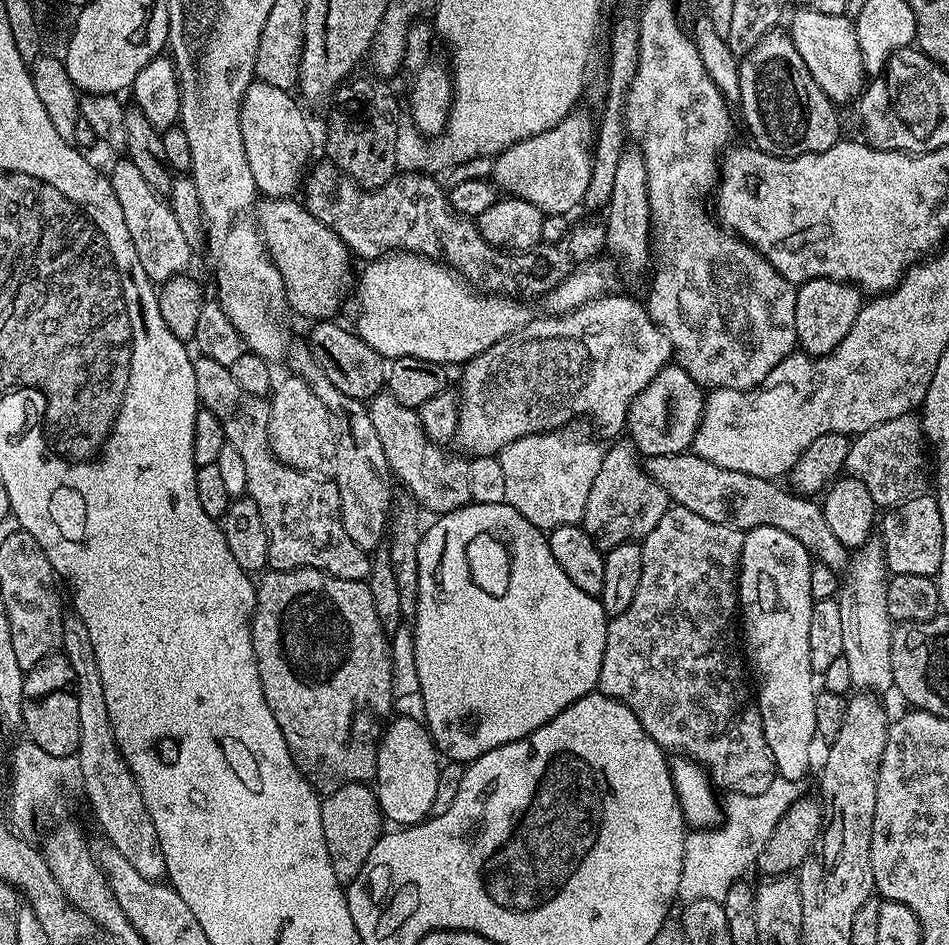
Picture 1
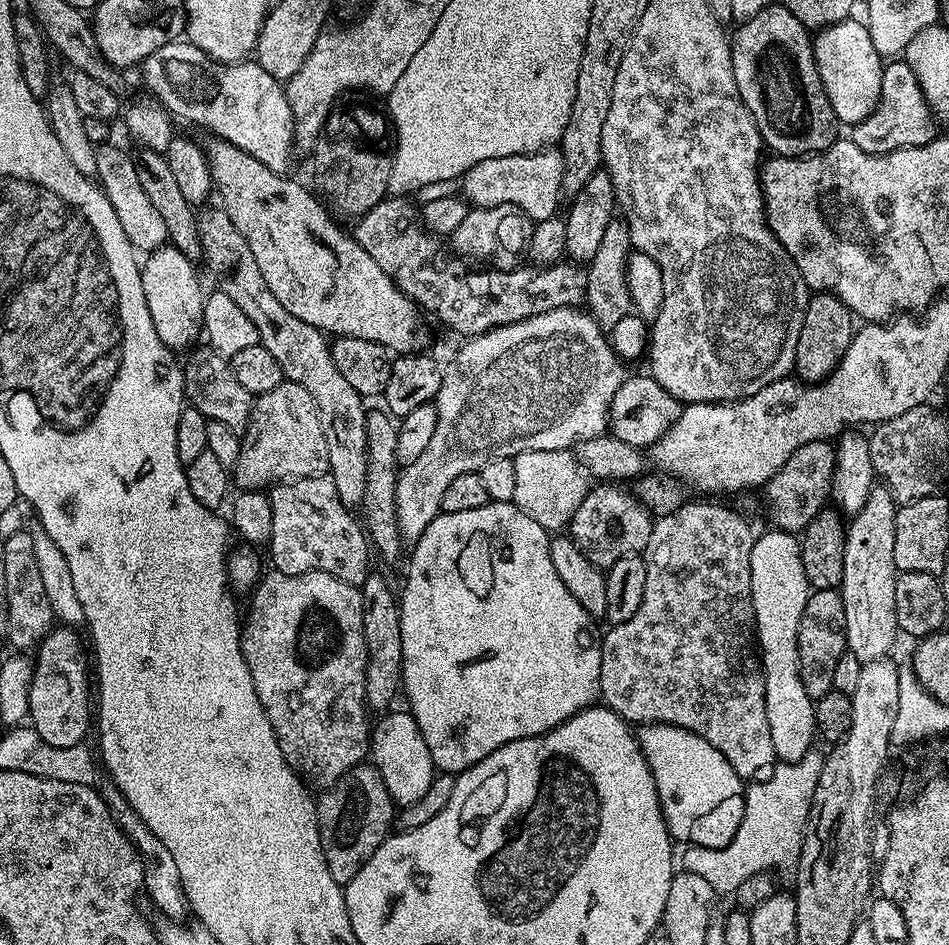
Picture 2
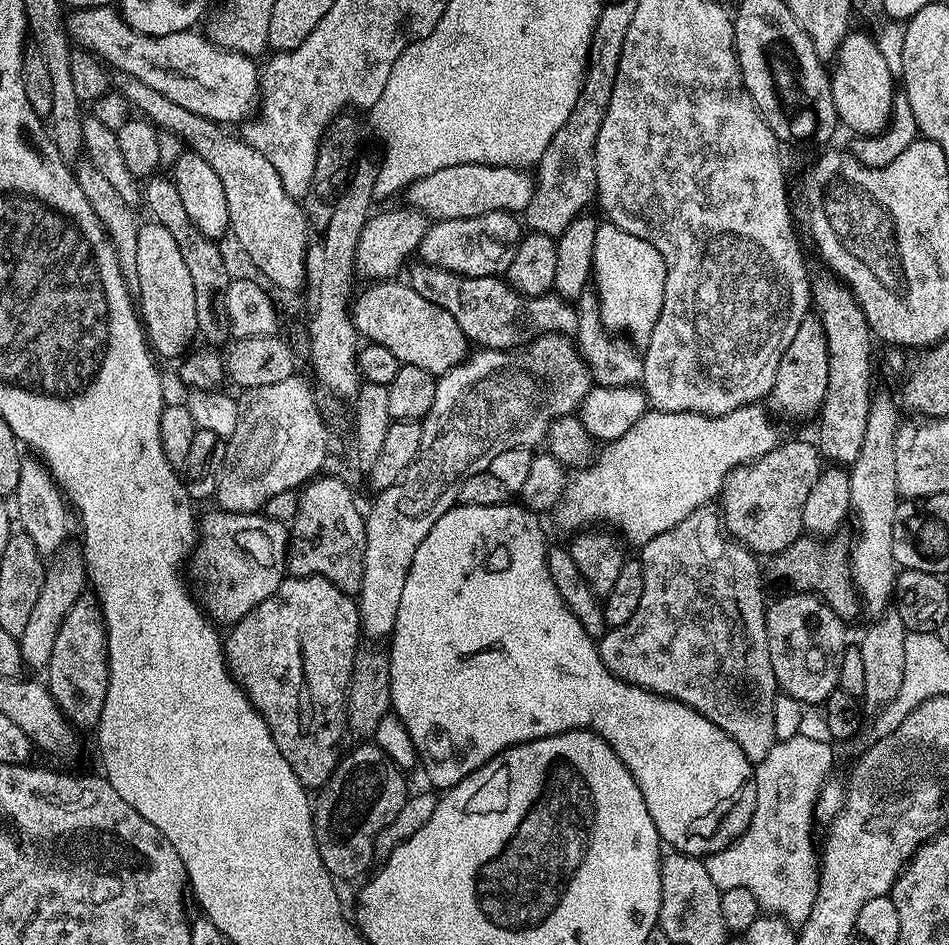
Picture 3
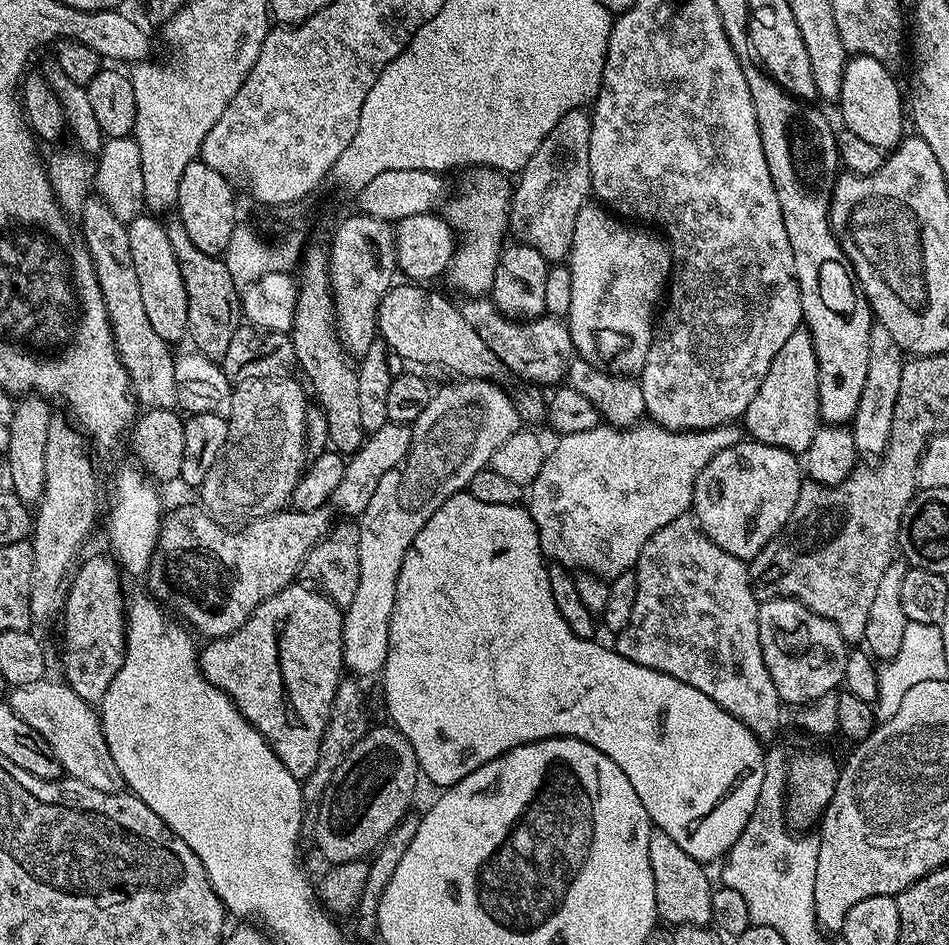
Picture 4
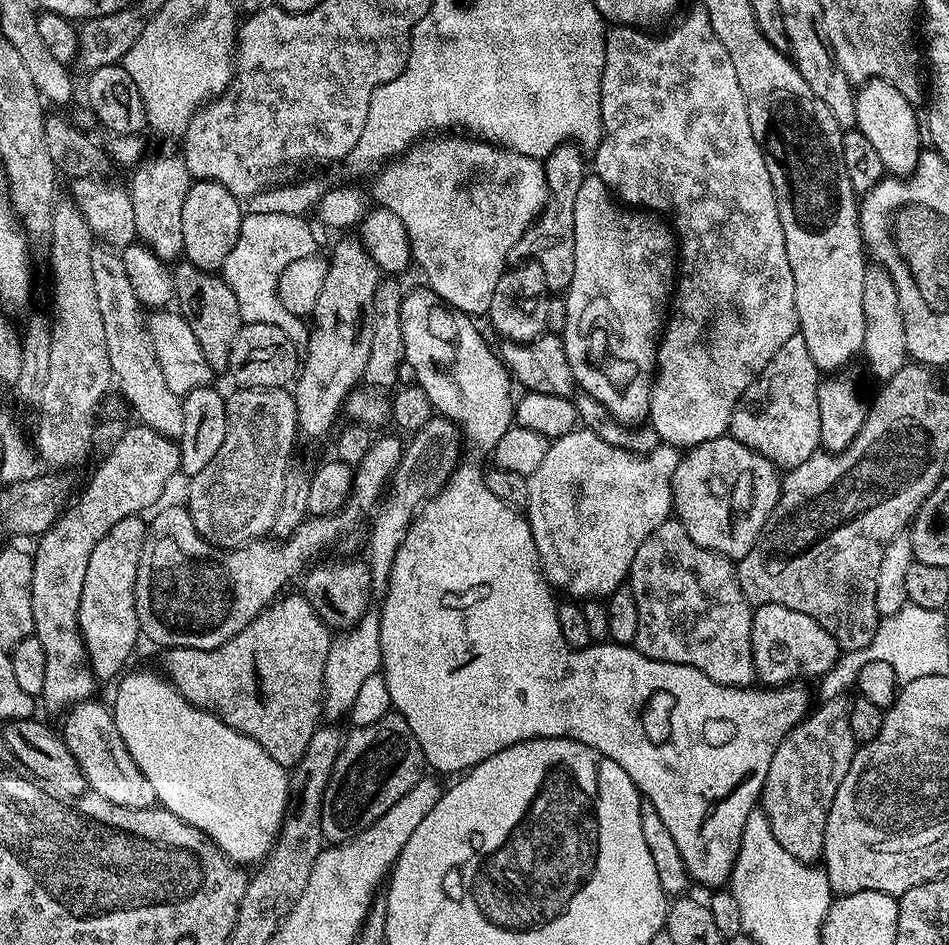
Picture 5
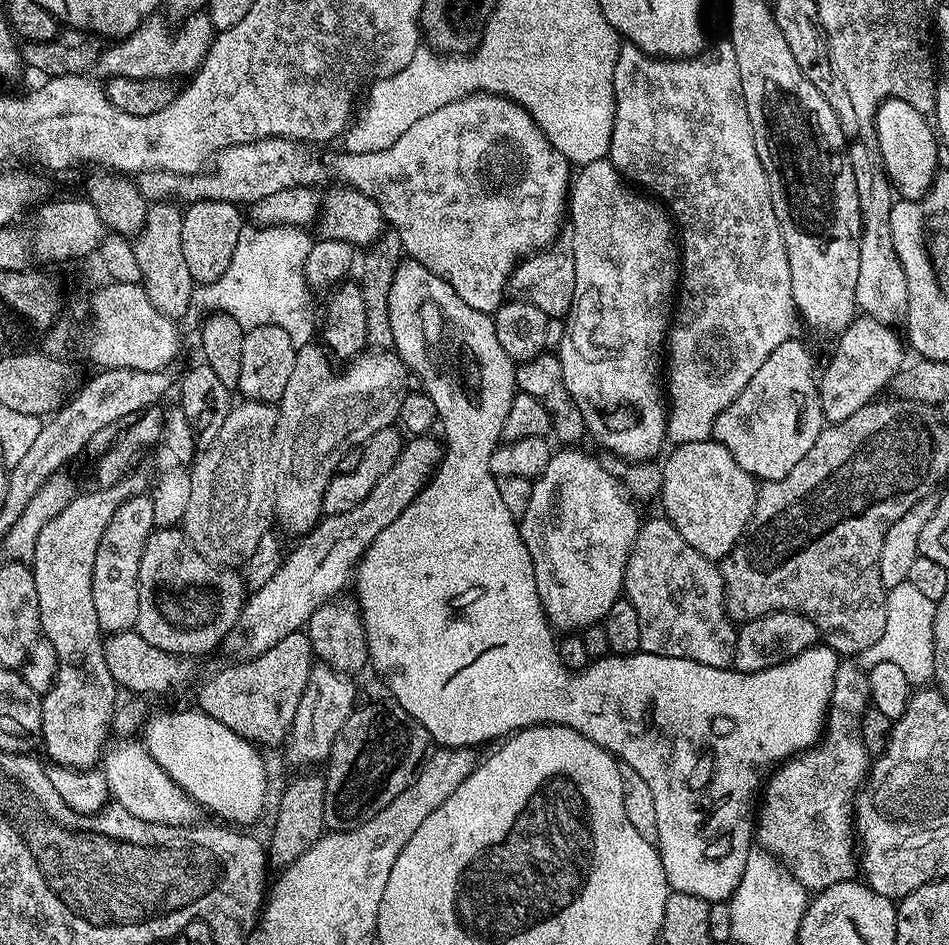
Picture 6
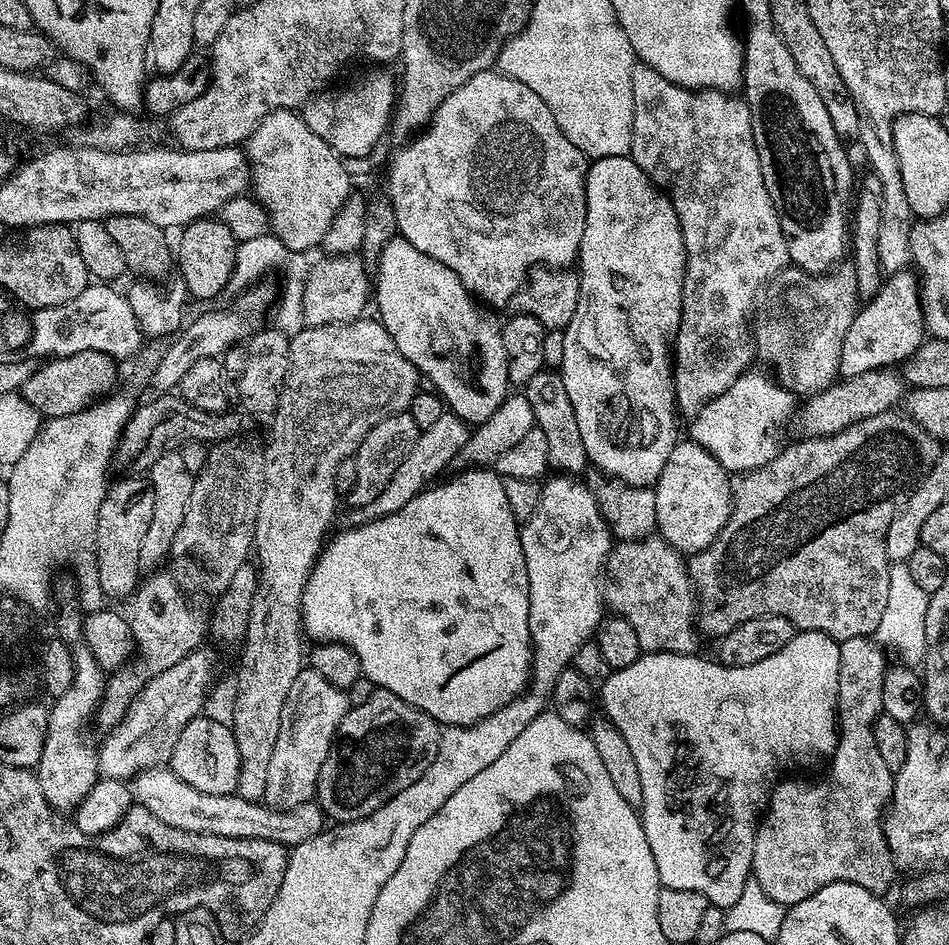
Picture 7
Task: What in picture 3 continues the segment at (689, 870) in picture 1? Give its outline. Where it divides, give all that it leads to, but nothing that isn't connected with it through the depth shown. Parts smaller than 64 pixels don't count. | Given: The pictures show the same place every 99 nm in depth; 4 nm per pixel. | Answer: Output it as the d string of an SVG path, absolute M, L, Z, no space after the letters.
M801 734L786 740L777 740L775 746L755 765L756 805L746 830L728 848L712 853L704 860L706 874L721 892L745 888L758 898L761 909L773 916L780 916L793 926L810 918L818 883L818 848L812 845L812 824L816 820L816 803L824 783L830 779L833 745L827 739Z

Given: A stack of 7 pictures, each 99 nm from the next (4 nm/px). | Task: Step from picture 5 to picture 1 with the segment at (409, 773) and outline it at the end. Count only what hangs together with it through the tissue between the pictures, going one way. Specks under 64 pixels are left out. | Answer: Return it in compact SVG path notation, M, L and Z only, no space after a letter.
M367 783L347 784L336 792L327 793L323 797L322 834L326 838L326 850L330 854L330 862L334 866L334 874L342 885L351 884L362 870L370 850L374 850L374 842L382 834L382 813L376 793Z

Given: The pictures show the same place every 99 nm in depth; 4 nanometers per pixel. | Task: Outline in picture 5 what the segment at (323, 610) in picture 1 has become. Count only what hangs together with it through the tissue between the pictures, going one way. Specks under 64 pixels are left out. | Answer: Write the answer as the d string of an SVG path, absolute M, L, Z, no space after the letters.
M296 594L285 598L277 599L268 605L263 612L260 612L253 618L249 624L243 628L238 634L234 634L234 638L230 638L226 642L222 642L222 646L214 646L210 650L194 650L193 648L170 648L167 649L166 656L168 661L165 662L164 668L167 679L182 694L182 698L186 698L196 708L203 708L205 712L212 713L218 717L226 726L230 726L234 730L238 730L246 738L250 738L254 742L258 742L258 746L262 746L266 750L266 754L270 754L270 758L274 758L274 762L278 762L286 770L296 767L297 762L302 758L302 754L306 754L306 746L310 746L310 738L314 738L316 729L322 724L322 705L324 703L324 671L326 670L326 654L328 648L332 644L333 637L330 635L330 629L327 624L321 620L320 615L312 609L310 601L305 600L303 595Z

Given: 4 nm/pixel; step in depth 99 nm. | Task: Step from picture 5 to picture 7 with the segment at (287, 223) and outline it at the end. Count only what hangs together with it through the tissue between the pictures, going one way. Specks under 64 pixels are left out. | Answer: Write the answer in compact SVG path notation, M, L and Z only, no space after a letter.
M270 232L266 235L259 235L258 238L241 241L237 245L235 266L231 274L229 289L238 294L267 277L264 275L274 270L280 270L284 278L284 286L282 294L277 295L273 305L272 319L274 318L274 320L272 322L280 332L286 333L290 338L294 337L306 326L302 314L302 293L305 290L310 267L308 259L309 257L305 253L291 252L277 236L273 236Z

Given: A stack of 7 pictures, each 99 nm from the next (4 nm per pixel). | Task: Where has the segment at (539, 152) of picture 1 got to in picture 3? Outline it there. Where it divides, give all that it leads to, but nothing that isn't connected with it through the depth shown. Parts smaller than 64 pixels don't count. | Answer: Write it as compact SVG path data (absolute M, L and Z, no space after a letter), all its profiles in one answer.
M459 164L434 170L434 174L413 180L406 189L406 197L411 207L433 221L453 220L494 212L521 213L532 201L534 188L533 177L525 169L495 167L493 164Z

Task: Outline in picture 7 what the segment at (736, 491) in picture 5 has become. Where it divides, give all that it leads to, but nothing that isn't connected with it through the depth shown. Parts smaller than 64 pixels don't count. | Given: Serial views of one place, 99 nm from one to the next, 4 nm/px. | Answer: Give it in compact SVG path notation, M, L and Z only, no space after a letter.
M691 438L681 439L670 450L670 458L666 458L666 466L662 466L662 474L656 479L654 491L657 498L657 522L655 531L670 546L674 546L682 554L695 554L706 550L714 538L726 526L726 522L732 513L732 497L734 484L730 479L730 473L723 468L702 446L698 446Z

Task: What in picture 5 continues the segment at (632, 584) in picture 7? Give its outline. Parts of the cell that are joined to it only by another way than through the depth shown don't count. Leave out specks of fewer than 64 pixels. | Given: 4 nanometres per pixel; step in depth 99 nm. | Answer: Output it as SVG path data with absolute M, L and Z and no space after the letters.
M669 518L662 522L638 546L634 562L628 571L627 587L632 589L638 606L638 634L634 647L646 658L694 666L702 670L715 684L748 686L756 680L756 667L752 661L753 605L744 599L736 581L733 561L716 552L700 548L686 534L680 521Z

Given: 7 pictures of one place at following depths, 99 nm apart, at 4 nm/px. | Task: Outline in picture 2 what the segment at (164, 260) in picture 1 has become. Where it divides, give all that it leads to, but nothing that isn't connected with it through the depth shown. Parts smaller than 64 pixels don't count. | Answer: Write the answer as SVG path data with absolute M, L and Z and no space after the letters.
M104 142L97 147L98 170L95 179L106 198L110 198L110 206L114 206L114 214L118 214L118 222L122 222L122 230L126 230L126 238L130 238L137 253L149 254L169 243L166 222L162 222L162 214L158 214L158 206L150 202L146 190L142 190L142 181L138 179L136 160L128 157L112 142Z

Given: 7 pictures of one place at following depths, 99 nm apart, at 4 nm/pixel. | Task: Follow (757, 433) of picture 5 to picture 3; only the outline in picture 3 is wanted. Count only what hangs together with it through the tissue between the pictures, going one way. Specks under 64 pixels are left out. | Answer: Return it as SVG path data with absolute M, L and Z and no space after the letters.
M809 314L802 318L790 346L786 346L786 354L782 354L782 362L778 362L778 374L774 378L770 401L784 416L815 417L826 398L829 372L826 330L819 316Z

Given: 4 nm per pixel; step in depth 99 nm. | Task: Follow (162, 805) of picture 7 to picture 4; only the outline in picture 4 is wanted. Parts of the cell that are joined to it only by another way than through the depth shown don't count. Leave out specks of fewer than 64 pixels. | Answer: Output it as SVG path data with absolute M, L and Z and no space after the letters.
M45 678L25 688L12 688L9 696L6 696L6 702L15 716L26 722L26 726L31 726L38 730L38 734L42 734L42 738L58 758L61 769L71 779L86 786L94 786L94 790L121 791L120 771L114 764L114 758L110 756L110 746L106 746L97 709L78 698L78 694L74 694L74 690L67 684L56 680Z

